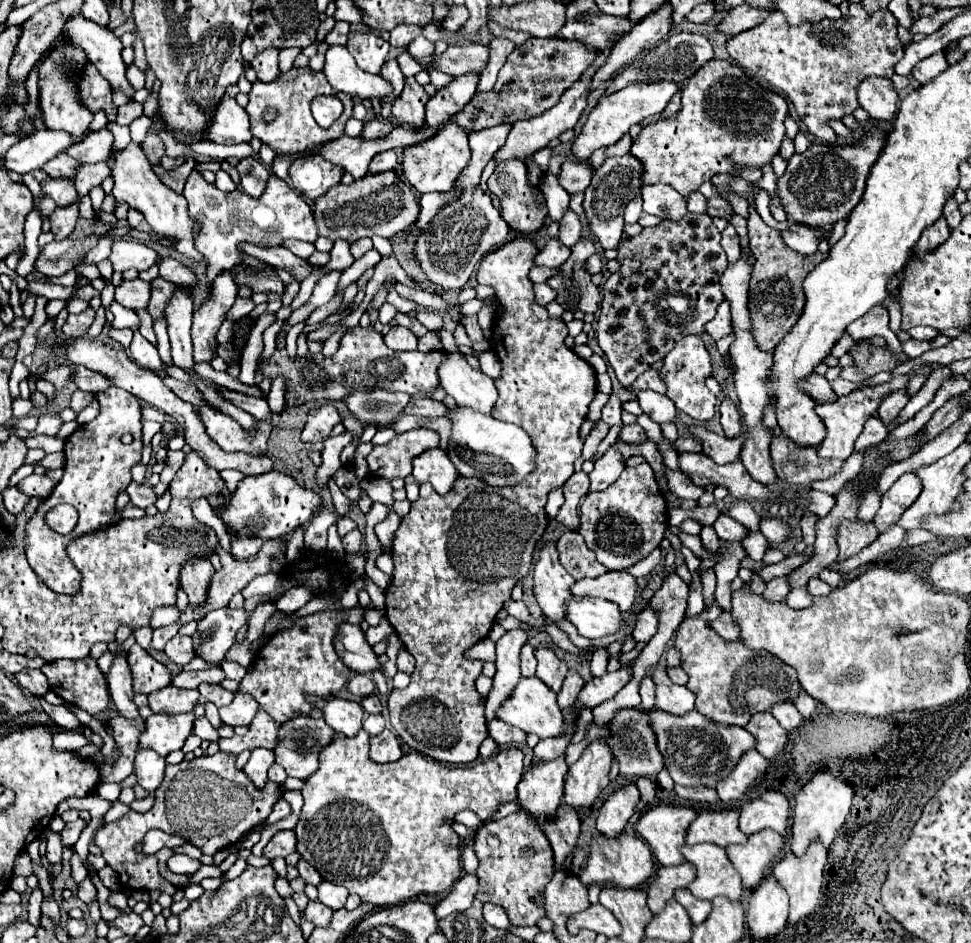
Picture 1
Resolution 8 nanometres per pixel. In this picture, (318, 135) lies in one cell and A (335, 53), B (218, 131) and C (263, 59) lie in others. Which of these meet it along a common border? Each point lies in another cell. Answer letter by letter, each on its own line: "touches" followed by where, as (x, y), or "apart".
A: touches (334, 87)
B: touches (249, 121)
C: touches (269, 81)

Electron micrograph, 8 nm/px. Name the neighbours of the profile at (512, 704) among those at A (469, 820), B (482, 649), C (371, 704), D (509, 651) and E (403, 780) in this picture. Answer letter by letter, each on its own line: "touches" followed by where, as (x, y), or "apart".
A: apart
B: apart
C: apart
D: touches (507, 696)
E: apart

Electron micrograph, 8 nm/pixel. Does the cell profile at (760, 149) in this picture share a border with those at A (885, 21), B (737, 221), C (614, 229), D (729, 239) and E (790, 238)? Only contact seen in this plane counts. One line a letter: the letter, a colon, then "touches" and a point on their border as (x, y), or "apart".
A: touches (758, 80)
B: apart
C: touches (641, 166)
D: apart
E: apart

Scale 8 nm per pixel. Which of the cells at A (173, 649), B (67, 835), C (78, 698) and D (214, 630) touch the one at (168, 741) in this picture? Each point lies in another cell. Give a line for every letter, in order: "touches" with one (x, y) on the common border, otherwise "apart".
A: apart
B: apart
C: apart
D: apart

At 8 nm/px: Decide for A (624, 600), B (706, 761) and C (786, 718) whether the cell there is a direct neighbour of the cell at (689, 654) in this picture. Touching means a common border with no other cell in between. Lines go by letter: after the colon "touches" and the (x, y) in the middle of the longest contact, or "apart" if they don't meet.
A: apart
B: touches (717, 721)
C: touches (779, 701)

